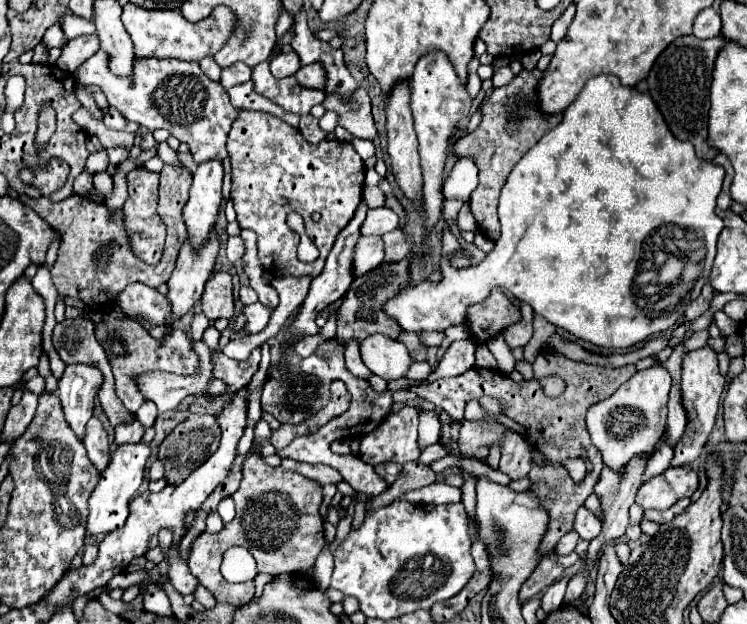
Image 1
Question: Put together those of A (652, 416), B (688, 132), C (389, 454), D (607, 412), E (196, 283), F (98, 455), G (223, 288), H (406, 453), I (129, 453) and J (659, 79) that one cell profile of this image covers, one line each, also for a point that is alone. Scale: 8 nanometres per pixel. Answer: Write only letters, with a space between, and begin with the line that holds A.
A D
B J
C H
E
F
G
I

